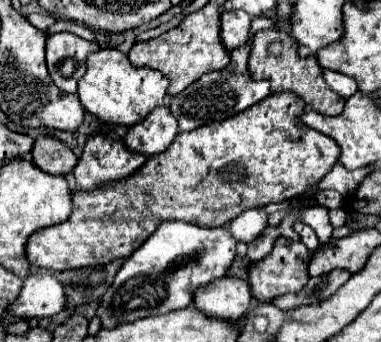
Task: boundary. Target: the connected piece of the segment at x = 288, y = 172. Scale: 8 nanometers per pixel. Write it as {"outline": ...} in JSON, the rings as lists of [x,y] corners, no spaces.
{"outline":[[[295,92],[271,94],[253,108],[239,112],[227,120],[207,124],[197,132],[179,134],[175,144],[161,156],[151,156],[137,174],[121,184],[109,184],[101,192],[77,192],[73,194],[73,212],[67,222],[41,228],[29,238],[27,256],[31,266],[51,272],[63,272],[73,268],[109,264],[117,258],[129,258],[163,220],[183,220],[195,226],[225,226],[241,212],[251,208],[263,208],[267,204],[285,202],[315,188],[325,174],[339,162],[339,144],[329,136],[301,124],[305,102]]]}

